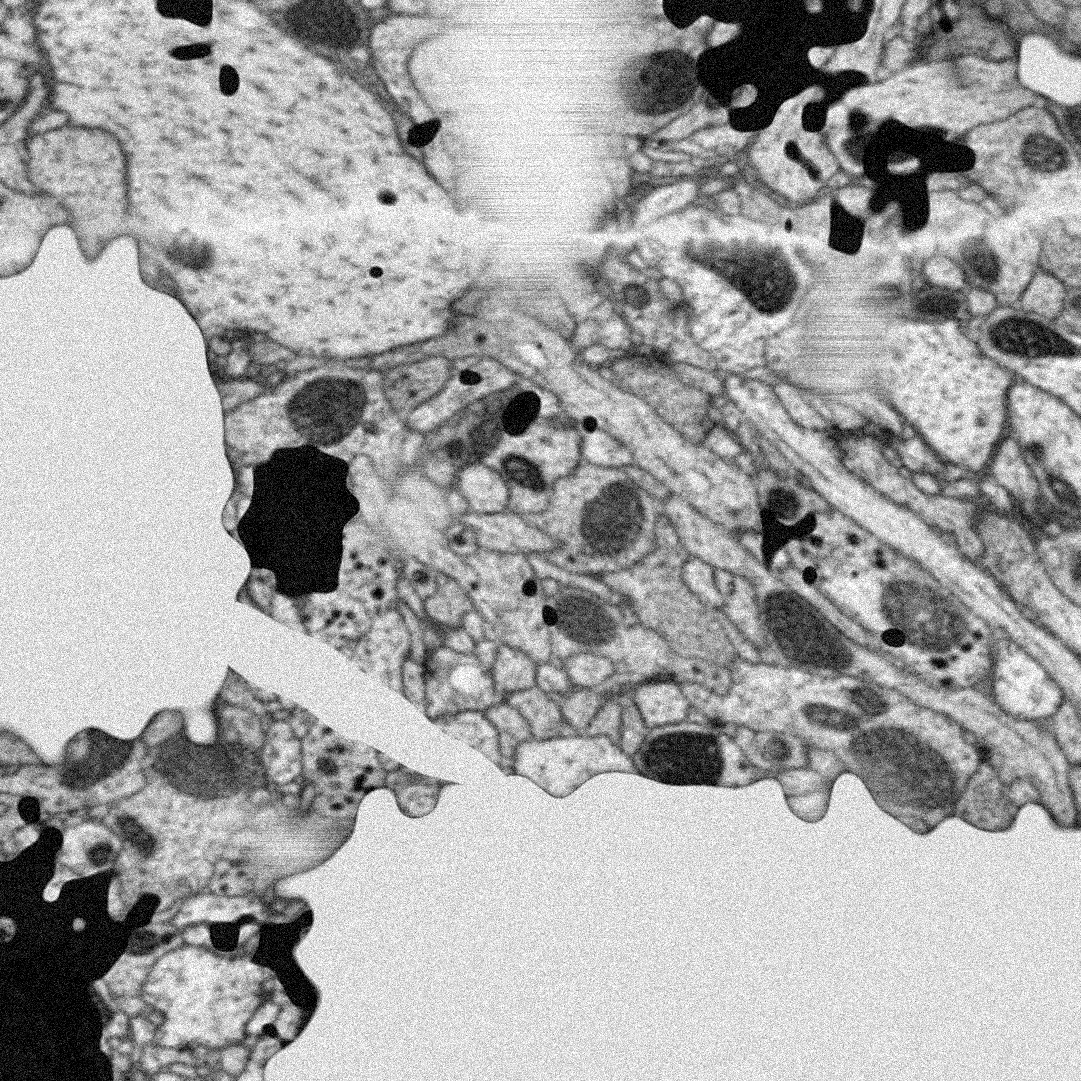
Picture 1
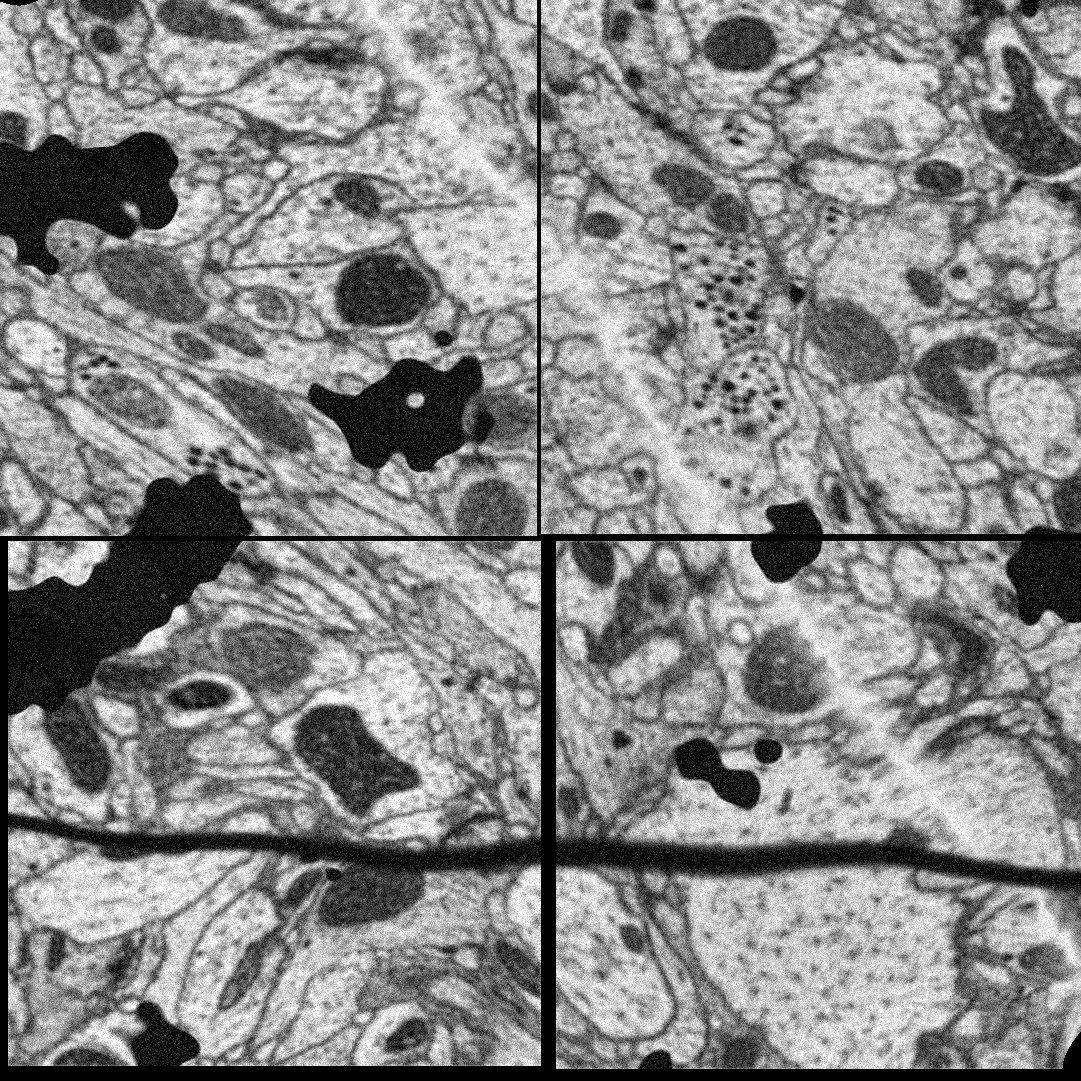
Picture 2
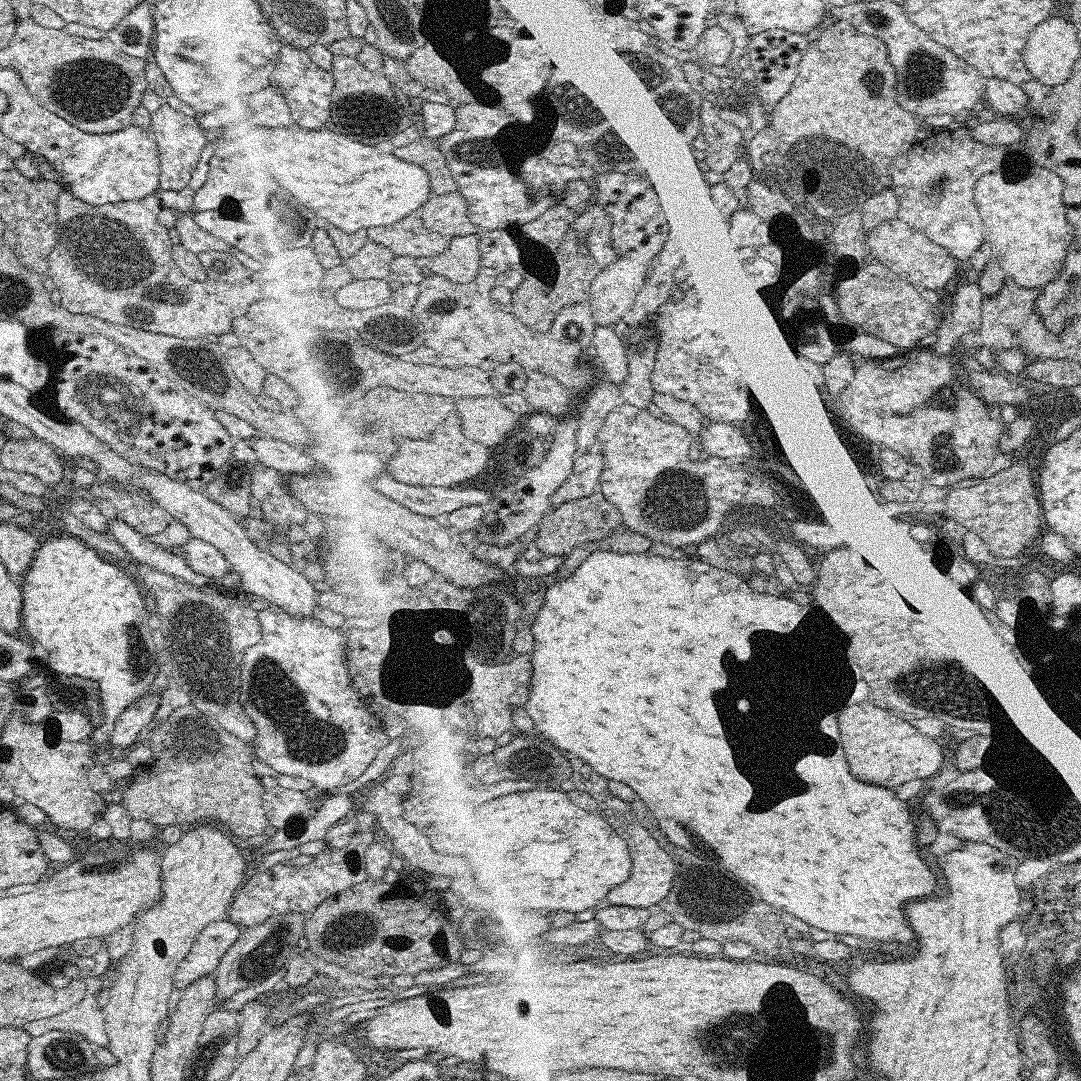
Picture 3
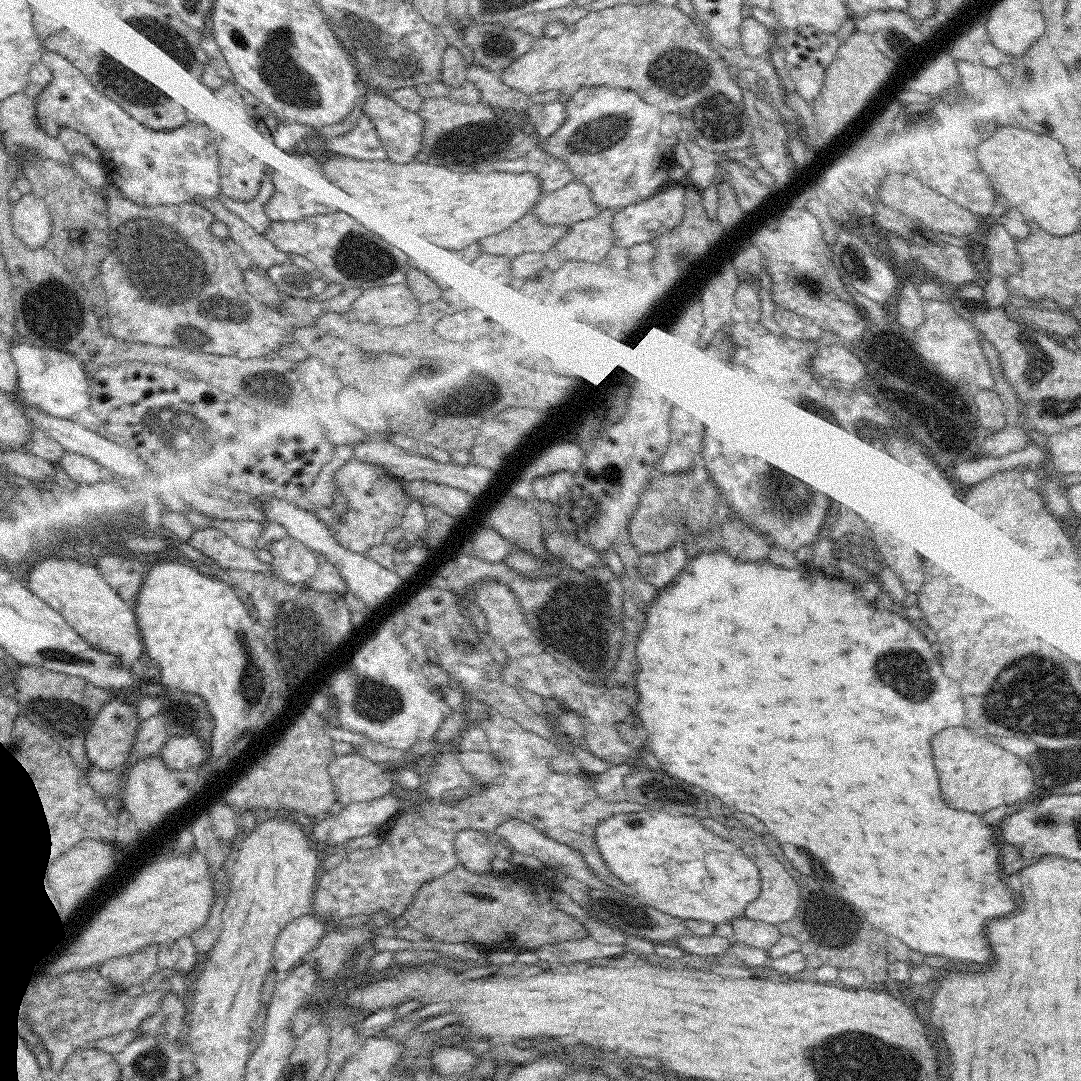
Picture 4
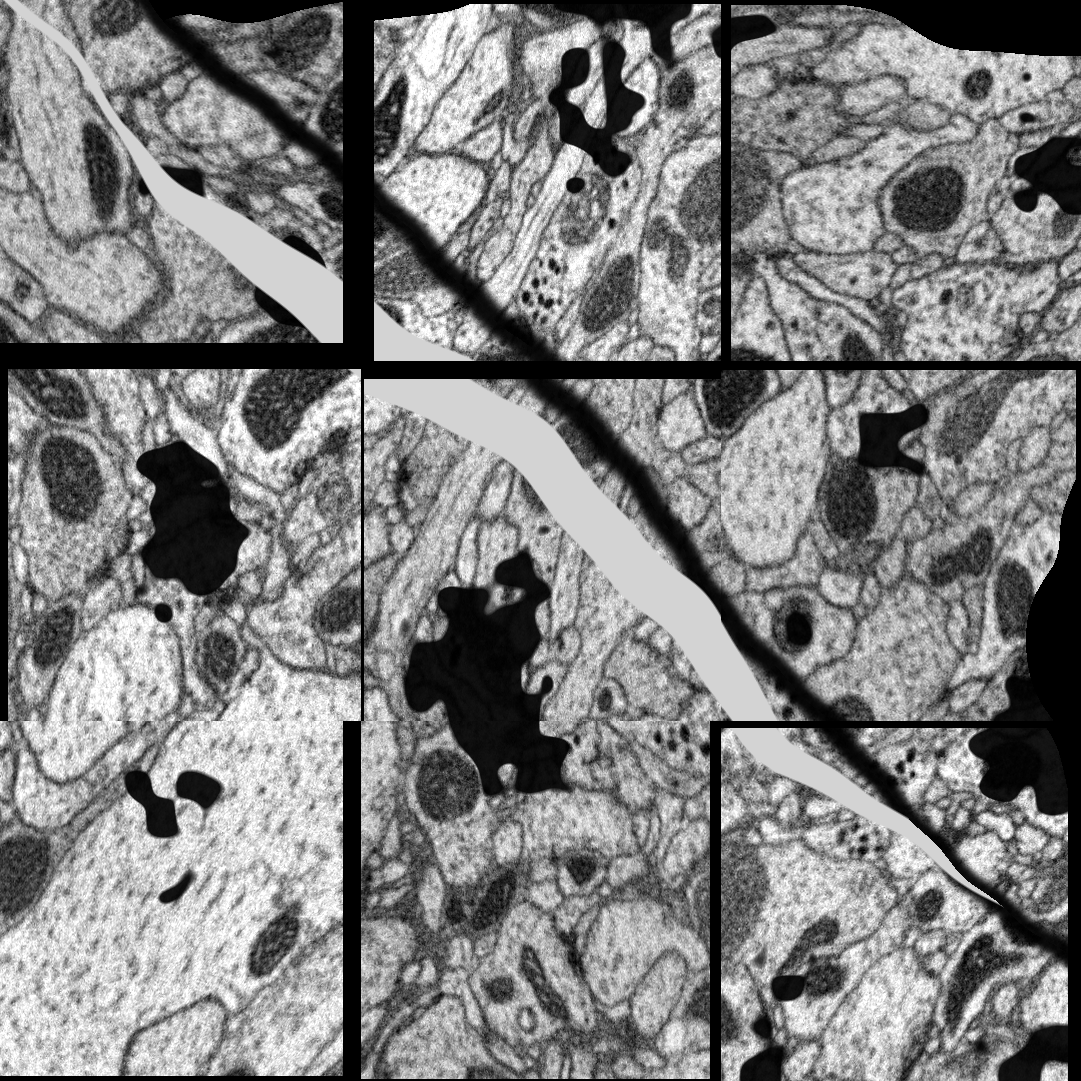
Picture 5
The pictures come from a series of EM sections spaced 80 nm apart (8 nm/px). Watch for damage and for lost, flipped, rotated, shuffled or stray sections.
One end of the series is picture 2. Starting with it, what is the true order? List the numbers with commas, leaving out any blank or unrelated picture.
2, 1, 5, 3, 4

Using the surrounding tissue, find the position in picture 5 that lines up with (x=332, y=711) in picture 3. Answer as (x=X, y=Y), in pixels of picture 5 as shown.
(x=307, y=424)

